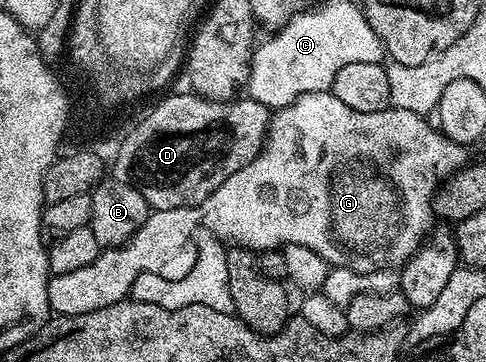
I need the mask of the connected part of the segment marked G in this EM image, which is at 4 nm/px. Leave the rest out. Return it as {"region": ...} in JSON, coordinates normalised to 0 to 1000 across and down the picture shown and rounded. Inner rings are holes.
{"region":[[[681,254],[623,260],[619,271],[605,273],[593,293],[574,296],[558,318],[551,343],[551,376],[543,387],[541,409],[535,412],[535,428],[514,453],[490,464],[490,475],[481,475],[481,486],[473,486],[463,503],[449,508],[449,519],[440,519],[436,539],[422,558],[414,558],[407,577],[385,569],[383,575],[358,575],[356,580],[313,580],[305,594],[300,619],[292,619],[292,630],[284,630],[284,641],[276,641],[276,652],[257,680],[233,680],[208,688],[206,704],[191,724],[177,729],[169,740],[152,740],[152,751],[107,757],[99,771],[99,854],[115,873],[128,867],[136,873],[160,873],[163,867],[193,862],[220,845],[233,845],[239,834],[257,831],[272,809],[276,773],[284,773],[284,762],[292,751],[337,757],[344,749],[346,721],[377,685],[379,666],[401,641],[412,602],[420,610],[420,624],[428,633],[422,638],[430,649],[442,652],[463,671],[498,680],[504,691],[521,696],[574,691],[588,680],[621,674],[630,685],[646,685],[646,696],[654,696],[654,707],[663,707],[663,718],[671,718],[677,738],[683,740],[710,735],[714,746],[726,746],[739,757],[780,757],[805,749],[809,740],[829,738],[831,727],[842,724],[848,715],[848,704],[872,677],[885,638],[891,633],[893,583],[889,552],[897,544],[897,528],[932,481],[955,467],[967,448],[961,425],[965,417],[955,398],[936,395],[934,387],[922,381],[891,340],[889,351],[881,334],[883,329],[870,315],[854,315],[842,304],[819,304],[813,298],[800,298],[786,309],[737,309],[728,298],[720,298],[718,290],[708,287],[695,265]]]}

